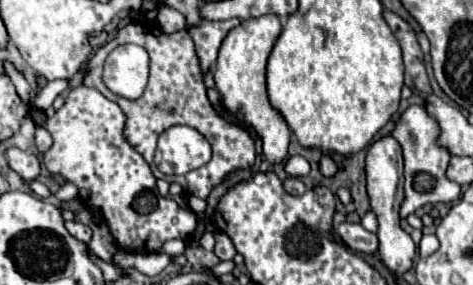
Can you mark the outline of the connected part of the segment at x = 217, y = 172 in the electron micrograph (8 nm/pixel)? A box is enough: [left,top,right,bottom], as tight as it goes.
[84,23,256,199]

